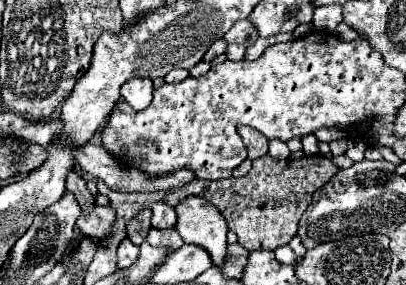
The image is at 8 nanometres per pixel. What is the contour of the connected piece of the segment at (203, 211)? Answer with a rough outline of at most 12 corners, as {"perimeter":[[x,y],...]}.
{"perimeter":[[189,195],[175,207],[185,243],[207,249],[221,265],[225,217],[207,199]]}

